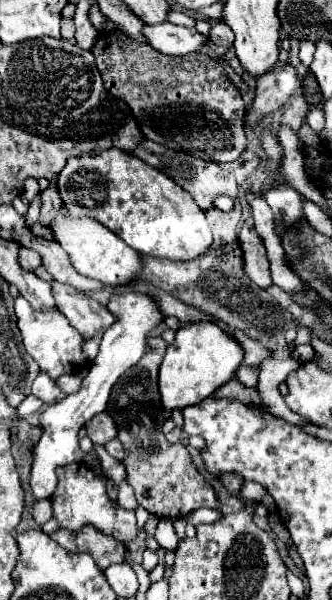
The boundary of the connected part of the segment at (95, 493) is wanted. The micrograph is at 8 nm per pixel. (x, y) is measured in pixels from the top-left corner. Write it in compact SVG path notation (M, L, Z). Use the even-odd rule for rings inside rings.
M69 464L65 468L57 468L59 484L51 496L53 504L53 518L59 522L61 528L67 530L81 530L83 526L91 524L97 526L97 530L105 534L113 534L117 540L131 542L137 536L137 520L135 514L129 510L123 510L121 506L111 506L111 500L105 492L105 484L93 476L91 468L85 464Z

